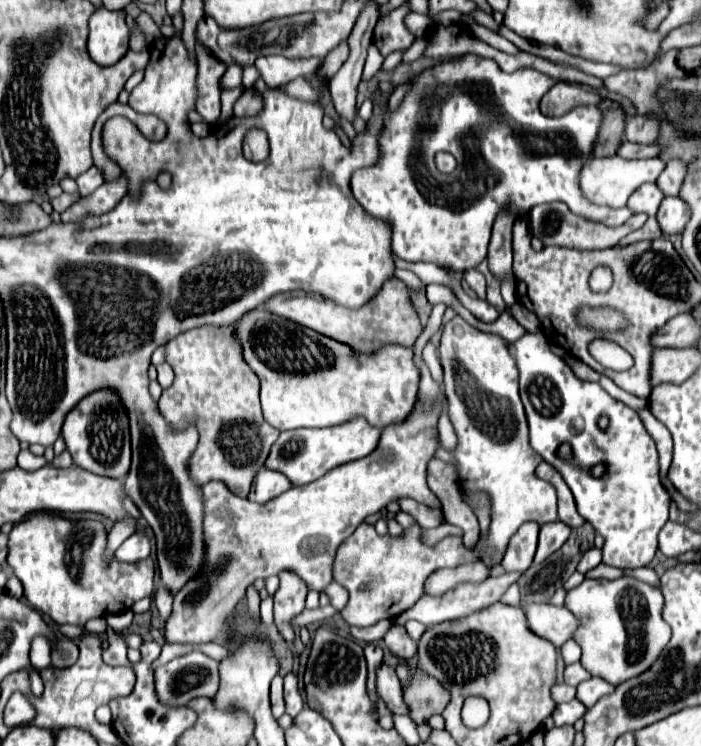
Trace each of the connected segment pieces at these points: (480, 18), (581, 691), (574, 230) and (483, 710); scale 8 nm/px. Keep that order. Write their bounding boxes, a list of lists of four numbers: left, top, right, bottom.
[[470,9,499,33],[575,676,613,708],[529,202,647,250],[461,696,490,727]]

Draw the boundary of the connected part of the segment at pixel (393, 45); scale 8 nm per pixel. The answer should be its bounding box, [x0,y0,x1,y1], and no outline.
[373,4,415,56]

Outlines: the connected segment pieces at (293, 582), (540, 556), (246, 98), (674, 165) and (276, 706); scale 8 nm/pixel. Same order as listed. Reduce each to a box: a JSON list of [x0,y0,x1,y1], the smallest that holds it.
[[275,570,309,642],[535,520,571,564],[235,90,263,116],[655,160,685,196],[271,676,285,718]]

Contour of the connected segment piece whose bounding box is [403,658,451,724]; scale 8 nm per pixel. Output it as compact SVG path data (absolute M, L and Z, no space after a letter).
M417 658L407 660L409 684L403 688L403 700L409 708L409 718L415 724L425 724L433 714L441 714L449 704L449 690L419 668Z

